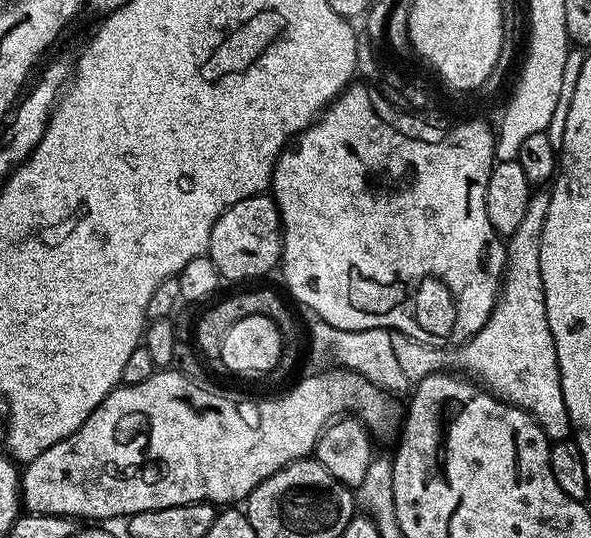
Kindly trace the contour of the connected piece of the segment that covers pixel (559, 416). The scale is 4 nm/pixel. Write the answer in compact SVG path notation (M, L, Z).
M534 193L529 199L529 207L523 215L519 228L507 238L507 257L503 262L503 293L498 297L497 306L491 312L487 324L460 351L465 366L473 370L472 377L480 382L489 394L496 396L510 406L532 414L546 438L553 442L563 442L570 437L571 423L567 404L563 400L563 388L559 376L559 364L555 356L555 340L551 336L551 328L547 324L547 304L543 296L543 276L539 272L539 244L543 236L543 224L549 207L549 194Z

